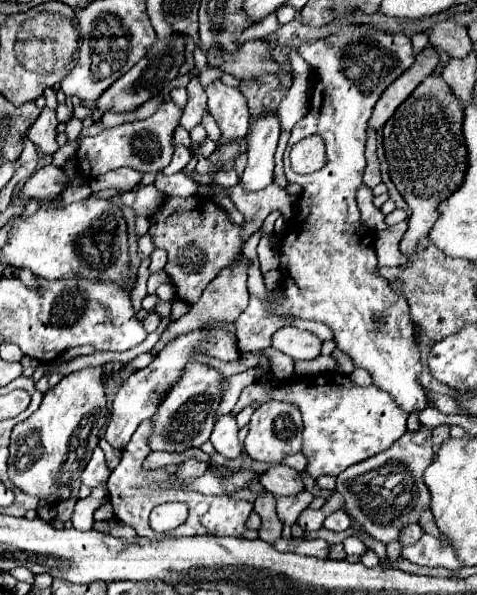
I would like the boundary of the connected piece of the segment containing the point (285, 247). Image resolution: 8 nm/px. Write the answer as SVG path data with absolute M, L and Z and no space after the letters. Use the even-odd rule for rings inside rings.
M343 25L341 31L329 39L305 43L299 47L299 55L311 65L315 73L313 89L311 89L311 107L309 113L295 123L291 131L289 145L285 149L285 177L289 183L299 183L303 187L301 199L297 201L297 215L291 219L291 229L285 231L279 247L281 265L279 271L283 273L283 295L277 303L269 303L261 297L251 297L247 309L235 321L237 325L237 345L241 353L247 351L261 351L271 347L271 337L279 327L285 327L285 317L299 317L309 321L321 321L335 333L337 349L353 359L353 363L371 373L373 385L387 391L399 409L413 413L423 411L429 405L429 397L425 387L419 383L421 365L421 345L415 337L415 323L409 317L409 305L405 297L395 293L387 281L377 277L377 253L373 249L376 241L375 232L365 229L361 223L361 215L355 193L363 183L363 169L365 169L365 129L371 117L371 111L381 97L381 93L403 73L407 71L413 61L415 53L411 47L411 39L405 35L387 35L377 33L369 25ZM319 135L327 147L327 165L309 175L297 175L291 171L289 165L289 151L291 147L301 141L303 137Z

